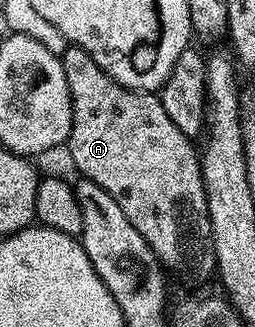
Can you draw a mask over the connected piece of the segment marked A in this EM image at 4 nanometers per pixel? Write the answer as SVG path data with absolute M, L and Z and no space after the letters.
M67 44L66 50L60 56L64 67L64 75L68 79L68 91L70 92L72 111L74 112L68 150L70 149L71 163L79 169L77 172L88 178L92 183L100 183L100 187L104 187L104 191L108 191L108 195L112 195L112 199L116 199L116 203L120 203L120 208L124 210L124 215L128 215L132 227L136 227L136 231L140 231L140 235L144 235L144 239L150 244L152 251L171 274L174 272L176 276L183 277L186 281L206 281L209 277L213 278L216 273L216 266L214 264L212 219L208 219L208 197L204 191L202 159L195 142L186 137L184 131L180 131L180 127L176 127L176 123L172 123L172 119L168 119L168 111L164 111L164 103L157 92L140 93L137 89L129 89L120 83L116 83L116 79L112 79L107 75L96 63L96 59L92 59L92 55L88 55L88 51L84 51L79 45Z

